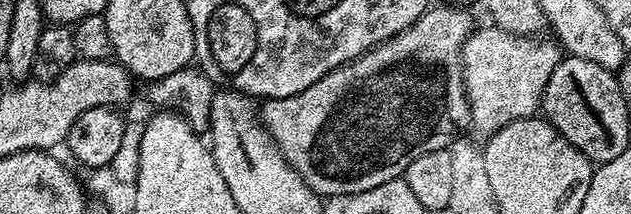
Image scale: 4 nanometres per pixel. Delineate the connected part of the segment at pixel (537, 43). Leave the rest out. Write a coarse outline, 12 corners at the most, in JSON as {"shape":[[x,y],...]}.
{"shape":[[476,28],[463,44],[471,125],[540,112],[554,40]]}

